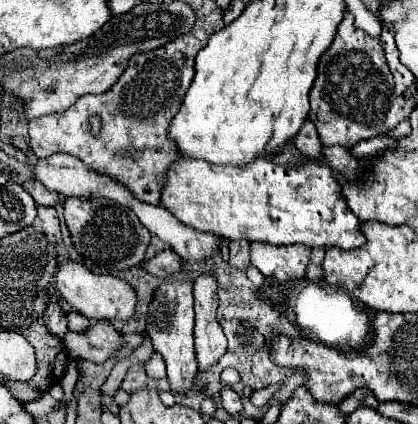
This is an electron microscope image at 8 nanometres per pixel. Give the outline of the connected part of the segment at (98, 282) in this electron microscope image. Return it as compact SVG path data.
M63 262L57 266L57 274L55 274L55 288L59 292L59 296L71 304L71 308L79 314L83 314L89 320L125 320L133 314L135 308L135 292L133 288L123 282L121 278L115 276L101 276L101 274L93 274L91 270L87 270L85 266L77 264L77 262Z

